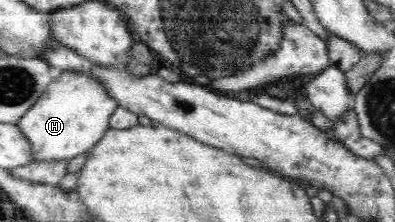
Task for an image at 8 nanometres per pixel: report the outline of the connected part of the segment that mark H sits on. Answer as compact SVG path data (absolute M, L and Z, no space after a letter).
M65 72L54 77L16 125L31 145L32 162L69 161L100 142L110 128L110 118L117 107L119 101L111 97L95 77L89 77L87 73Z

